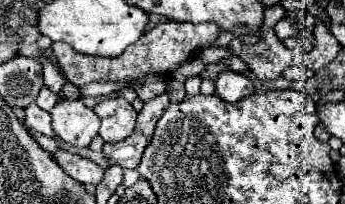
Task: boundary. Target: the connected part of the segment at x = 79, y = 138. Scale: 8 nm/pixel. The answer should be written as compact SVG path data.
M81 100L57 102L51 110L51 118L55 134L75 148L89 146L99 132L97 114L93 114L93 110L87 108Z

